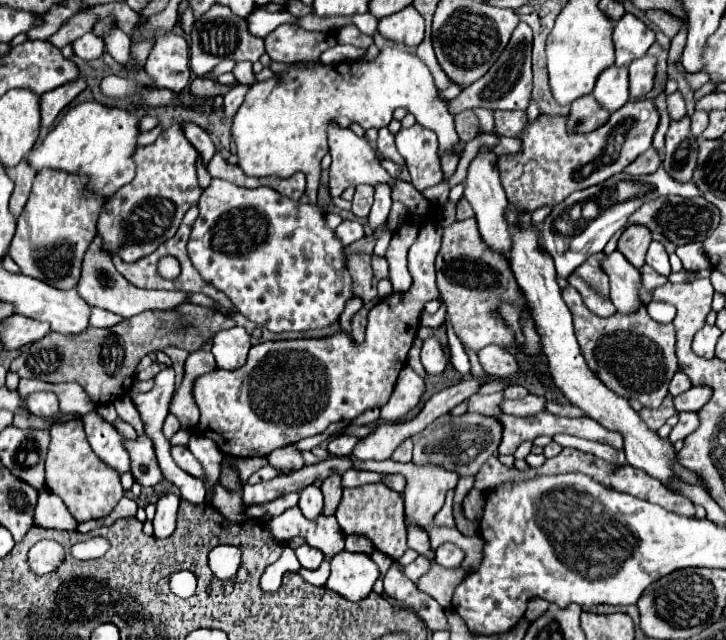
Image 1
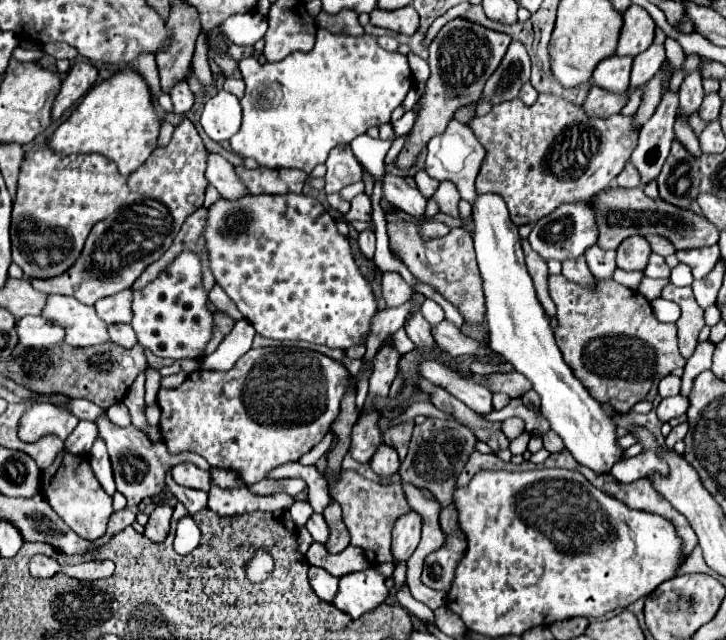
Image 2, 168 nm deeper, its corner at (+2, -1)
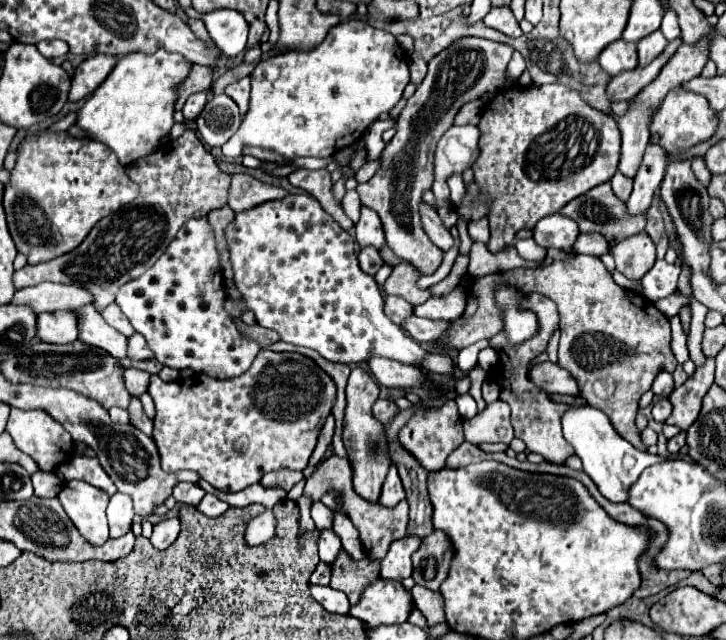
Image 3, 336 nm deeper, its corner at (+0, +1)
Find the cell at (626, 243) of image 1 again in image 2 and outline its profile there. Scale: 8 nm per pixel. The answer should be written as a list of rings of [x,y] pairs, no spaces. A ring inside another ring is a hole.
[[[632,235],[620,243],[616,261],[620,269],[642,271],[648,263],[648,255],[650,255],[650,243],[640,235]]]

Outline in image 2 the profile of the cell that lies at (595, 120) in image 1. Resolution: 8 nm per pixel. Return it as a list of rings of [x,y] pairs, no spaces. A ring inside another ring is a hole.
[[[592,85],[582,109],[588,117],[606,119],[606,117],[618,113],[624,105],[626,105],[626,93],[614,95],[614,93],[608,93],[608,91],[598,89],[596,85]]]

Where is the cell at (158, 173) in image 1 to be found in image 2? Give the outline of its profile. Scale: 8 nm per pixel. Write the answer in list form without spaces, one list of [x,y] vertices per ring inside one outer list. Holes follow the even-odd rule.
[[[184,117],[174,129],[170,145],[158,147],[148,161],[130,175],[130,195],[126,203],[94,225],[78,261],[64,275],[32,279],[34,289],[42,293],[70,295],[86,305],[94,305],[102,297],[130,289],[138,275],[172,245],[184,219],[202,207],[204,189],[208,185],[204,177],[206,153],[208,151],[196,127]]]

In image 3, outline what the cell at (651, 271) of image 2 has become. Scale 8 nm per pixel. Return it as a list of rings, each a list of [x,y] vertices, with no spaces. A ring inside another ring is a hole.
[[[656,261],[654,267],[642,277],[644,295],[650,301],[656,301],[656,299],[672,295],[678,289],[680,271],[682,271],[682,267],[678,263],[670,265],[666,261]]]

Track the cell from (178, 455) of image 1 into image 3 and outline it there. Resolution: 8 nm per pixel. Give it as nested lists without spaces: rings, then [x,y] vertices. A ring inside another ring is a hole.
[[[178,483],[174,487],[174,493],[172,495],[174,495],[174,499],[178,503],[186,503],[186,505],[194,505],[196,507],[206,493],[196,483]]]

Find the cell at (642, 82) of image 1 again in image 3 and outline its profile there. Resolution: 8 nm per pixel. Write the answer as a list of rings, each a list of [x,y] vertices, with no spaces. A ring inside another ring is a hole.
[[[654,31],[648,37],[640,39],[638,41],[638,65],[642,65],[642,67],[648,65],[652,59],[656,59],[664,51],[666,45],[668,45],[668,41],[662,35],[662,31]]]

